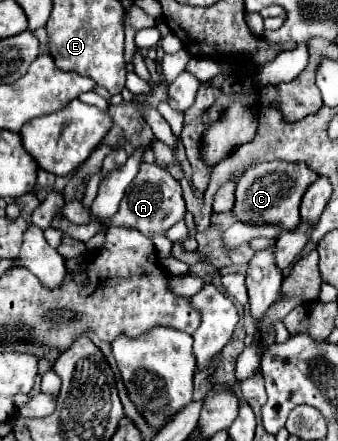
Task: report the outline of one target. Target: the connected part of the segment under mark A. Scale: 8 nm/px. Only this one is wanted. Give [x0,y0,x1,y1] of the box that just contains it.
[62,163,186,237]

